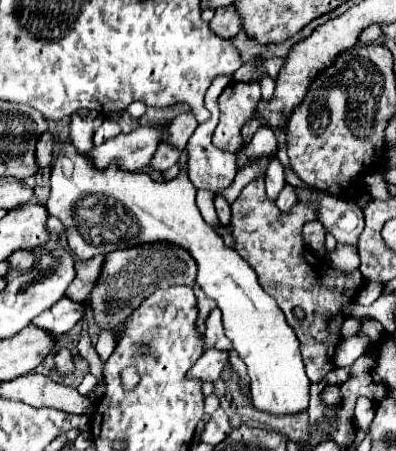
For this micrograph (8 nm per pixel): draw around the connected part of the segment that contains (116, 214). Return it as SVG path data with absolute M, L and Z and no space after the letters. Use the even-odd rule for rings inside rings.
M59 143L59 147L59 157L55 157L51 169L47 209L67 227L71 253L85 261L95 255L155 241L167 241L187 249L199 265L197 285L207 297L217 301L223 313L225 335L247 365L255 407L277 415L305 411L309 405L311 381L305 373L295 331L285 321L275 299L263 293L251 265L247 265L235 249L227 247L221 235L203 221L195 205L197 189L187 177L187 153L183 151L181 155L181 173L163 183L153 181L147 173L119 171L119 165L95 169L91 159L81 155L71 143ZM131 193L137 193L137 197ZM105 237L111 241L105 241Z

